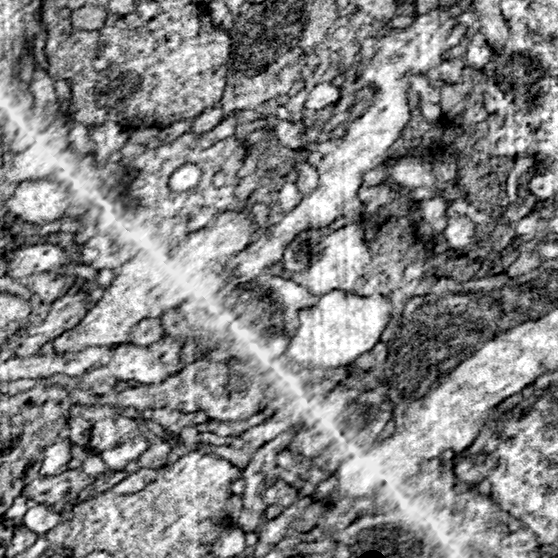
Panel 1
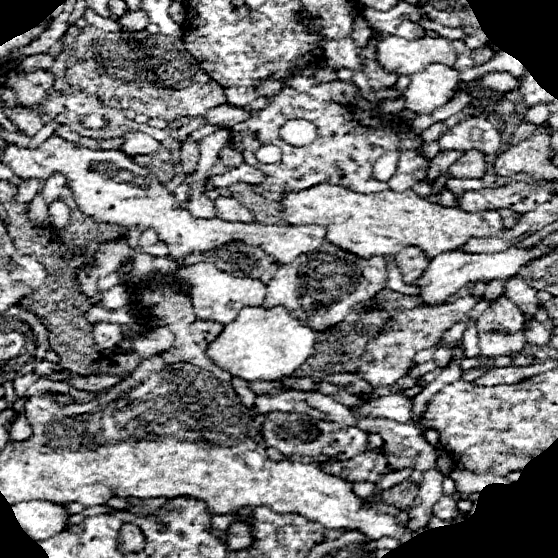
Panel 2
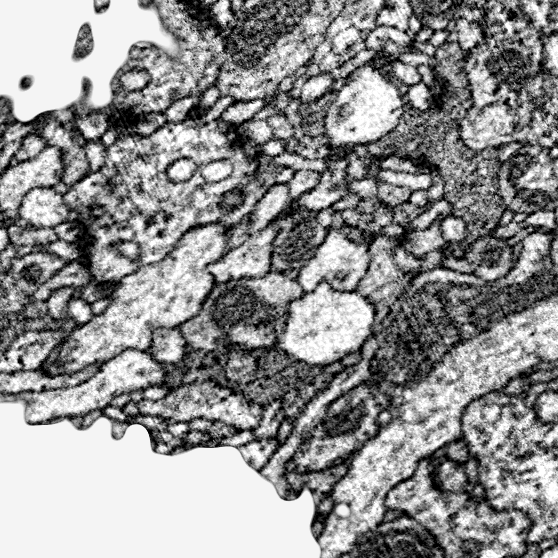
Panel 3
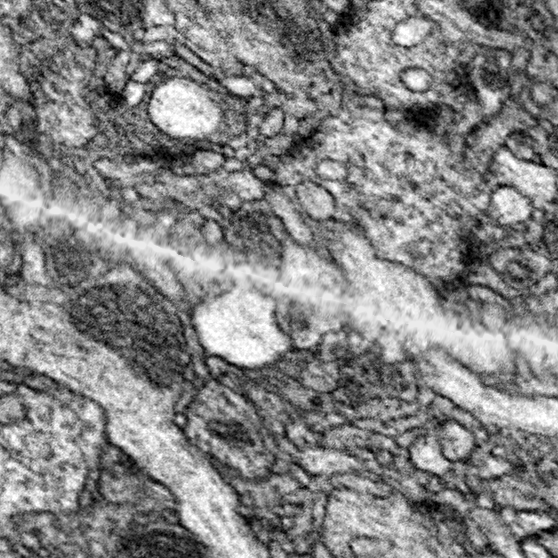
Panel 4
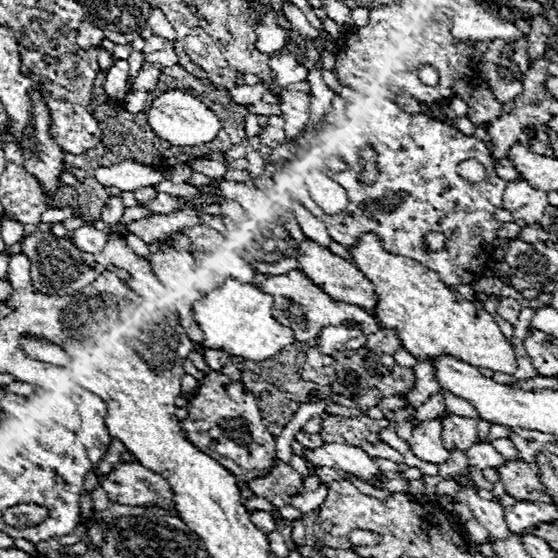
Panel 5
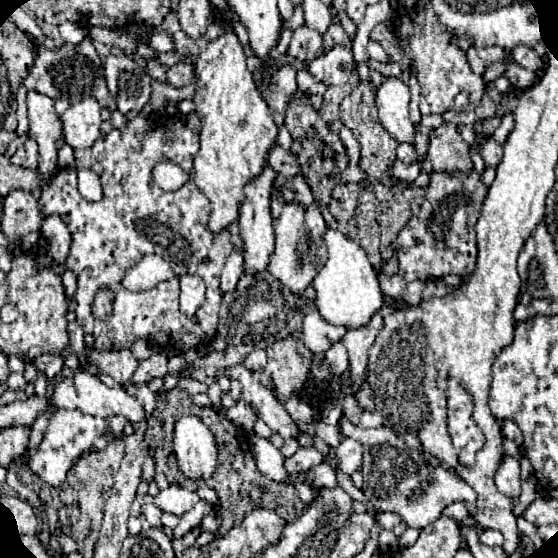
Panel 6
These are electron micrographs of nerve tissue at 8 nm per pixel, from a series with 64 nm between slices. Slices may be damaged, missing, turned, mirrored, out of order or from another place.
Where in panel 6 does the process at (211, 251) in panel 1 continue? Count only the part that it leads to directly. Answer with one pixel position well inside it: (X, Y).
(238, 126)

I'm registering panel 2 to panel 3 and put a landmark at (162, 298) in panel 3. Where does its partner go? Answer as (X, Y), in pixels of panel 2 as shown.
(385, 228)

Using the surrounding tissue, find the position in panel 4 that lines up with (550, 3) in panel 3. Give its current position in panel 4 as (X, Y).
(0, 1)

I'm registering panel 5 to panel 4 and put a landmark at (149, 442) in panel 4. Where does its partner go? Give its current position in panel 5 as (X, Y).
(148, 433)

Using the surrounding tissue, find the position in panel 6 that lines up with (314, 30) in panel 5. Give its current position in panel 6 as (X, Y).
(47, 394)

